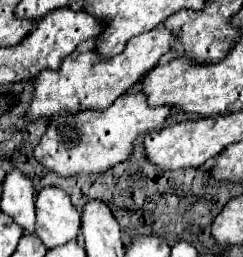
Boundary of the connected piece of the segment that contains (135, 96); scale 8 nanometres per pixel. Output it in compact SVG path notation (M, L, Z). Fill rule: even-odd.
M136 90L130 94L122 94L104 112L62 114L50 122L40 144L34 148L34 158L50 172L60 174L64 178L106 172L108 168L128 158L136 136L162 128L162 122L168 118L168 112L170 108L150 108L144 100L144 94Z

